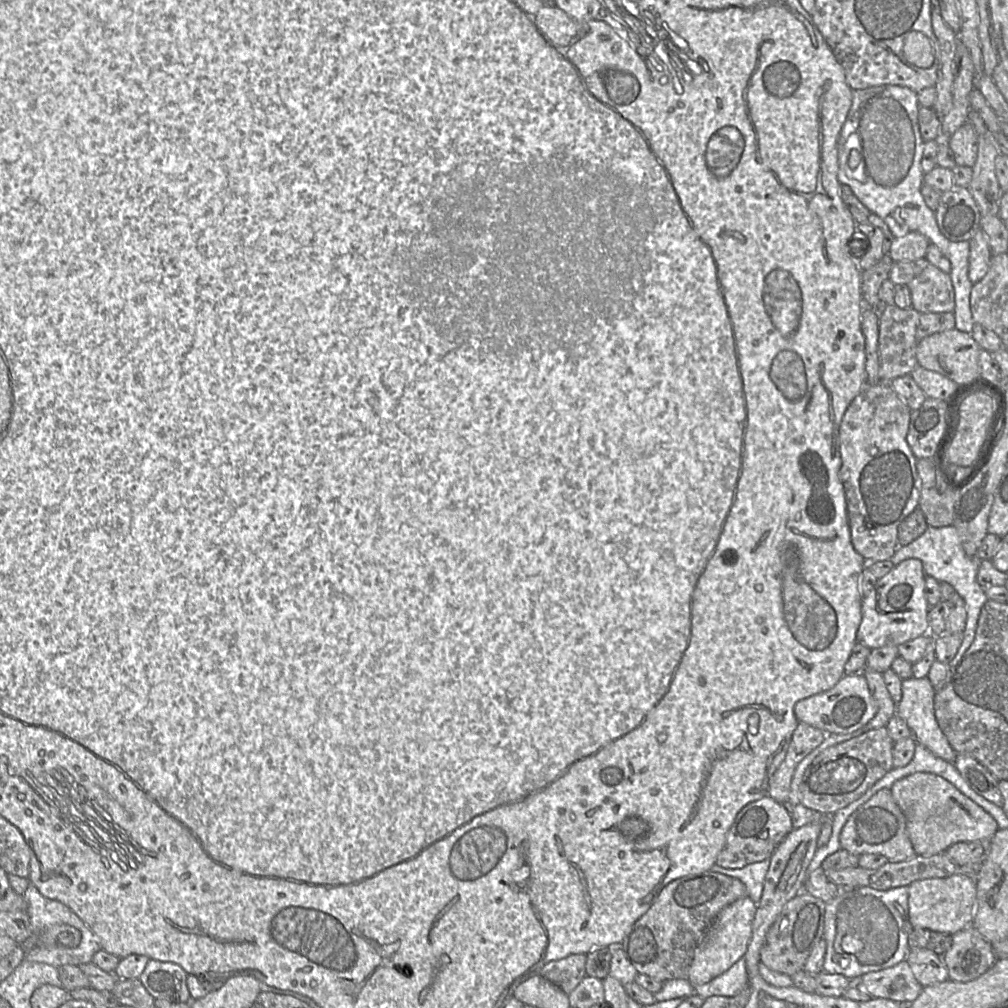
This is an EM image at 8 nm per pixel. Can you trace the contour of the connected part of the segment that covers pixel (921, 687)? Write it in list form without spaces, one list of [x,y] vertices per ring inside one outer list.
[[[910,677],[902,682],[902,698],[897,705],[899,715],[911,729],[917,743],[936,756],[954,761],[958,754],[940,729],[934,712],[936,690],[928,677]]]

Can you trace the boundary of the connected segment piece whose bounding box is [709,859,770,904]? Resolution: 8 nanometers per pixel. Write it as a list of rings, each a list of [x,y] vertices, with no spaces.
[[[770,859],[749,864],[741,869],[728,869],[714,865],[709,871],[718,872],[726,876],[740,880],[746,887],[747,897],[758,904],[765,876],[770,865]]]

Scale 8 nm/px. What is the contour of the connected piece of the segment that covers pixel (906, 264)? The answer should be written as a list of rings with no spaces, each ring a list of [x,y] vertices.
[[[925,258],[895,262],[888,280],[906,285],[911,292],[911,307],[919,313],[953,312],[955,295],[949,273]]]

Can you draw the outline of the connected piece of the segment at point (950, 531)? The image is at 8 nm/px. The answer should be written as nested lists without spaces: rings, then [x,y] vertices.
[[[953,525],[947,527],[928,526],[925,532],[906,546],[898,546],[890,561],[897,565],[900,562],[917,558],[923,564],[926,575],[932,576],[939,582],[947,582],[965,602],[967,620],[963,633],[963,641],[956,655],[963,655],[975,638],[978,618],[983,605],[988,600],[985,589],[978,583],[977,574],[979,561],[966,555],[962,547],[961,536]]]

